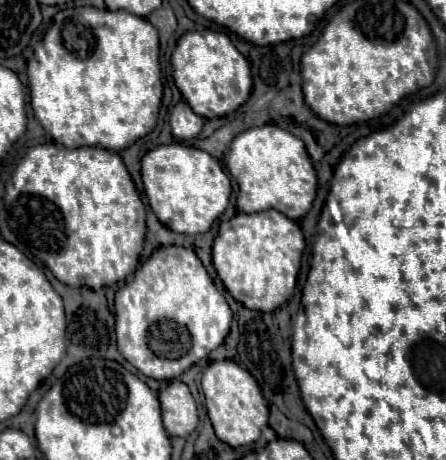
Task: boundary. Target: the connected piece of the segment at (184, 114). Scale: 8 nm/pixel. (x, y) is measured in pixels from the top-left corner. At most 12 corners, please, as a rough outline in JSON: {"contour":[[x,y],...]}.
{"contour":[[186,101],[170,113],[178,139],[196,137],[204,119]]}

